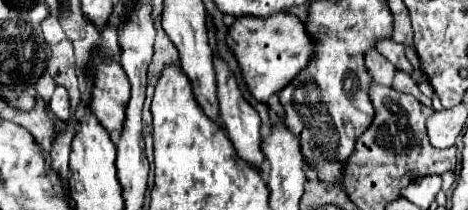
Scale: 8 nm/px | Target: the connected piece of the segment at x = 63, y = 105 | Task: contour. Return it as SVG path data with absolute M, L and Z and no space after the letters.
M60 85L54 89L54 95L52 95L48 107L50 107L50 111L52 111L58 119L62 119L62 121L68 121L68 119L72 117L72 113L70 113L70 103L68 103L68 91L66 91L64 87L60 87Z

